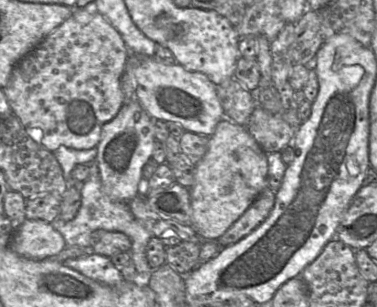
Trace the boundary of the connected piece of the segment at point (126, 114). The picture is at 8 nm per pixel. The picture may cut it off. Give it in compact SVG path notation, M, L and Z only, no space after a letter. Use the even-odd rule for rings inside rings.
M136 101L125 102L118 114L102 128L97 149L97 166L104 193L116 201L128 202L139 194L142 170L152 157L154 128L151 116Z

